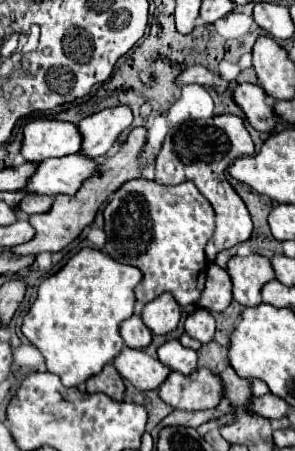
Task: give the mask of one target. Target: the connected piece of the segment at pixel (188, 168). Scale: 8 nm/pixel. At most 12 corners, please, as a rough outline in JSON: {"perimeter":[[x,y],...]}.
{"perimeter":[[232,114],[170,128],[154,182],[196,184],[212,204],[218,252],[252,220],[226,168],[254,154]]}

